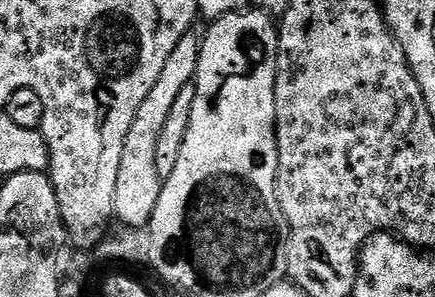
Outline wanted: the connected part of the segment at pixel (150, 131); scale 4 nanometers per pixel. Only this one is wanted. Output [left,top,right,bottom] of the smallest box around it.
[112,31,200,230]

